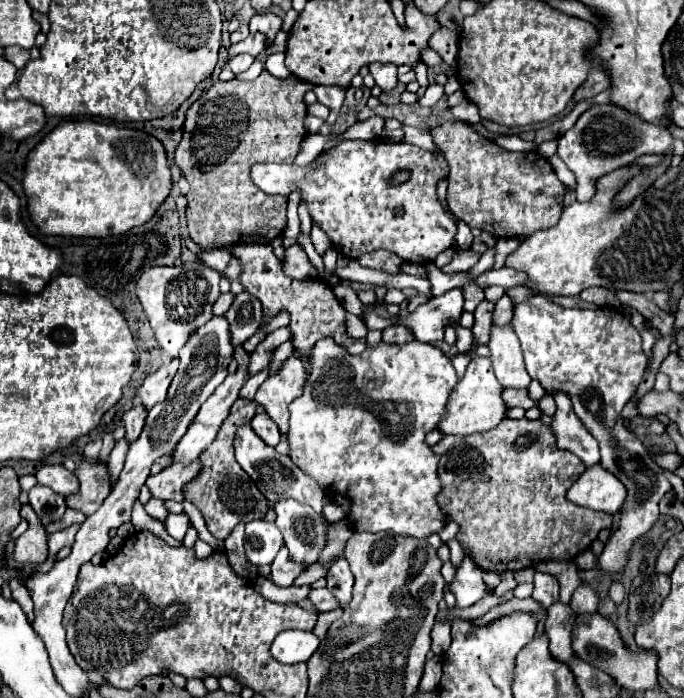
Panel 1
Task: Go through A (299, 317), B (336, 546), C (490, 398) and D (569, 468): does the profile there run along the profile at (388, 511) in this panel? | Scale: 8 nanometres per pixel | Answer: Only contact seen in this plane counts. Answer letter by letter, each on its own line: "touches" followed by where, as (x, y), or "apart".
A: touches (335, 343)
B: touches (349, 523)
C: touches (446, 403)
D: touches (439, 481)

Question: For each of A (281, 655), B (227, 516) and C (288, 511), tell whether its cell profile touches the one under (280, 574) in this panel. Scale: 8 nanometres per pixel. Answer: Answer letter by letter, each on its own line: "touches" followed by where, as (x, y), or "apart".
A: apart
B: apart
C: touches (295, 562)

